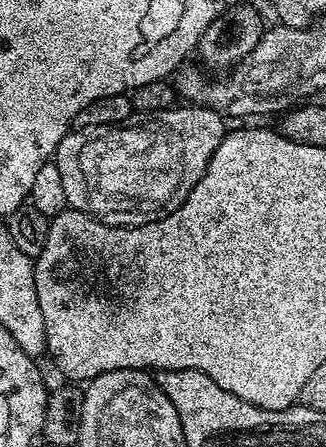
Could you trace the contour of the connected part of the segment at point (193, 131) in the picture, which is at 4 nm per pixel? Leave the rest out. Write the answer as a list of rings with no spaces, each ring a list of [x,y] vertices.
[[[196,104],[186,108],[190,109],[173,107],[139,112],[118,125],[78,127],[67,133],[64,139],[60,139],[52,158],[64,183],[67,206],[99,219],[130,217],[130,225],[140,225],[144,219],[157,219],[184,203],[228,132],[223,114]]]

